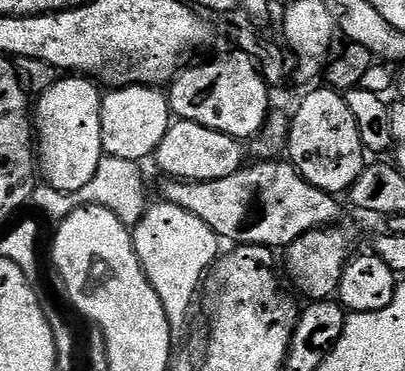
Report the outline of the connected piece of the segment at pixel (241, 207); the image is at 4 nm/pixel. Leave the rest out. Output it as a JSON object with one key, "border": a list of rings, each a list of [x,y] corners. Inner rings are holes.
{"border":[[[269,158],[262,164],[242,167],[240,172],[214,180],[166,179],[161,192],[168,203],[191,210],[203,218],[218,238],[225,236],[241,244],[258,244],[270,250],[285,250],[299,237],[317,228],[332,225],[341,216],[341,208],[328,192],[307,183],[288,159]]]}

